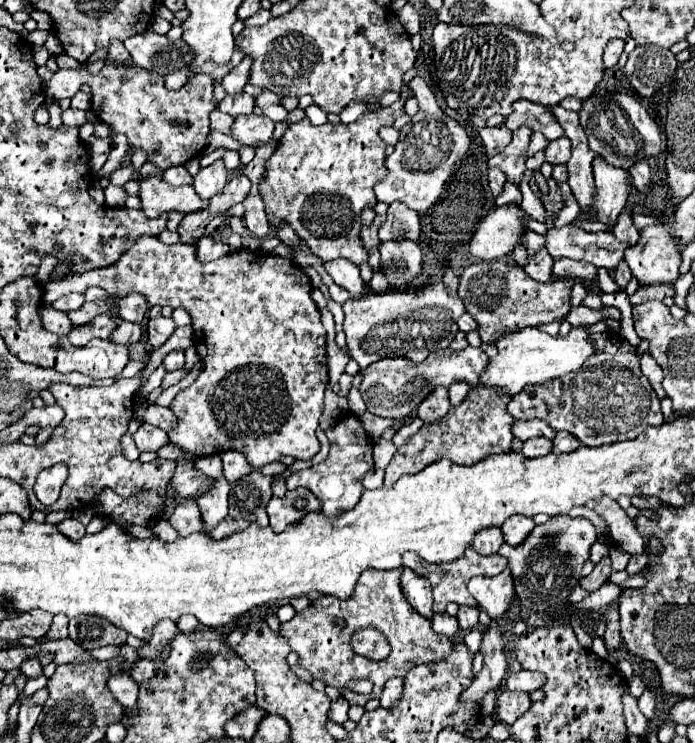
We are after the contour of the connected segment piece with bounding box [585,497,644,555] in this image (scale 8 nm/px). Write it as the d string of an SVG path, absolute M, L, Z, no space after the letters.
M603 497L599 500L589 501L585 506L589 510L596 511L606 521L612 543L616 543L620 549L624 549L630 555L644 553L644 537L638 535L634 519L630 519L616 501Z

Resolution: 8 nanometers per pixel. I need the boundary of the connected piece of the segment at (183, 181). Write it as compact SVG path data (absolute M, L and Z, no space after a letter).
M184 165L180 167L168 167L164 173L162 173L162 179L170 185L190 185L192 183L192 175L188 173L188 169Z

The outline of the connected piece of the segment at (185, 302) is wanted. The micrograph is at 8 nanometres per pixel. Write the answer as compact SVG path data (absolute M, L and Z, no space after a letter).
M144 235L114 265L50 281L44 287L44 301L54 303L66 293L84 293L92 285L118 297L140 293L150 305L184 307L192 317L194 345L202 361L202 371L196 381L182 389L170 403L178 417L178 429L168 433L170 443L192 457L208 457L234 449L244 453L252 467L262 467L286 455L312 459L320 451L316 429L328 385L326 329L322 327L320 311L310 295L310 277L292 259L282 259L262 249L240 249L216 261L202 263L196 255L196 243L166 245L158 241L158 237Z

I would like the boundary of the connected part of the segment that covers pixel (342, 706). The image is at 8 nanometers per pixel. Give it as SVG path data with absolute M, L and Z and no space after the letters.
M340 697L338 701L332 703L332 707L330 707L330 711L328 711L328 717L330 717L332 721L336 721L336 723L346 723L346 721L348 721L348 709L350 709L348 701L346 701L344 697Z

